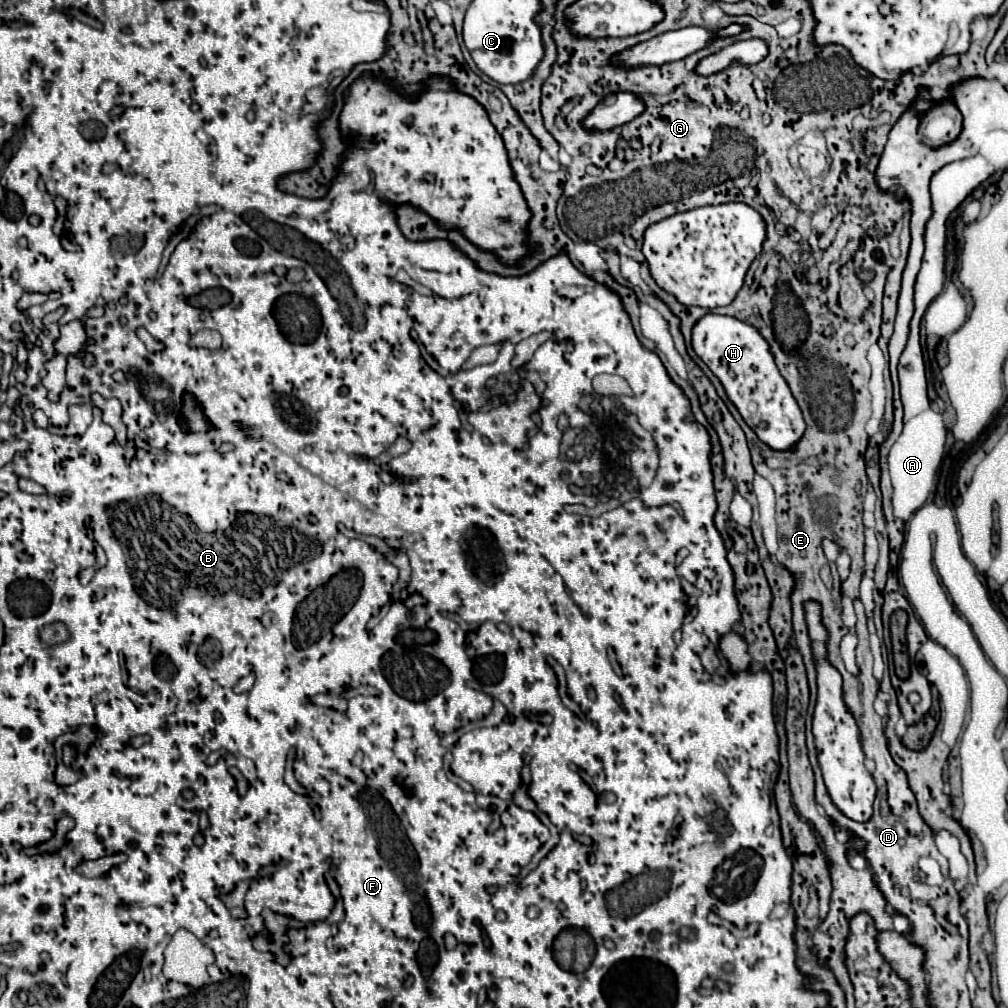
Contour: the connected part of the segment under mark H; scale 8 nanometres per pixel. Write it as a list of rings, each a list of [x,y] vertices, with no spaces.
[[[707,313],[691,331],[691,345],[701,361],[713,371],[713,375],[725,387],[727,397],[741,413],[743,421],[757,433],[757,437],[771,449],[791,449],[805,431],[805,421],[795,403],[789,385],[781,377],[773,355],[769,353],[767,341],[759,331],[735,317]]]

